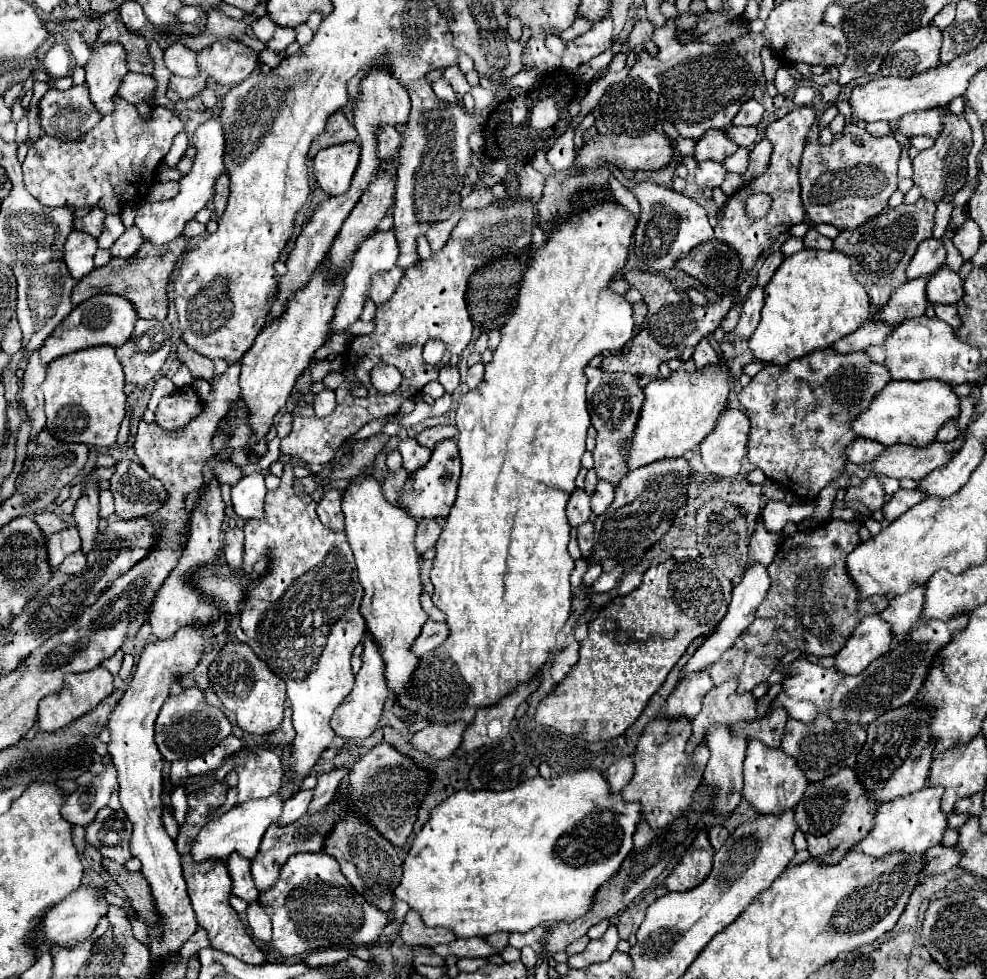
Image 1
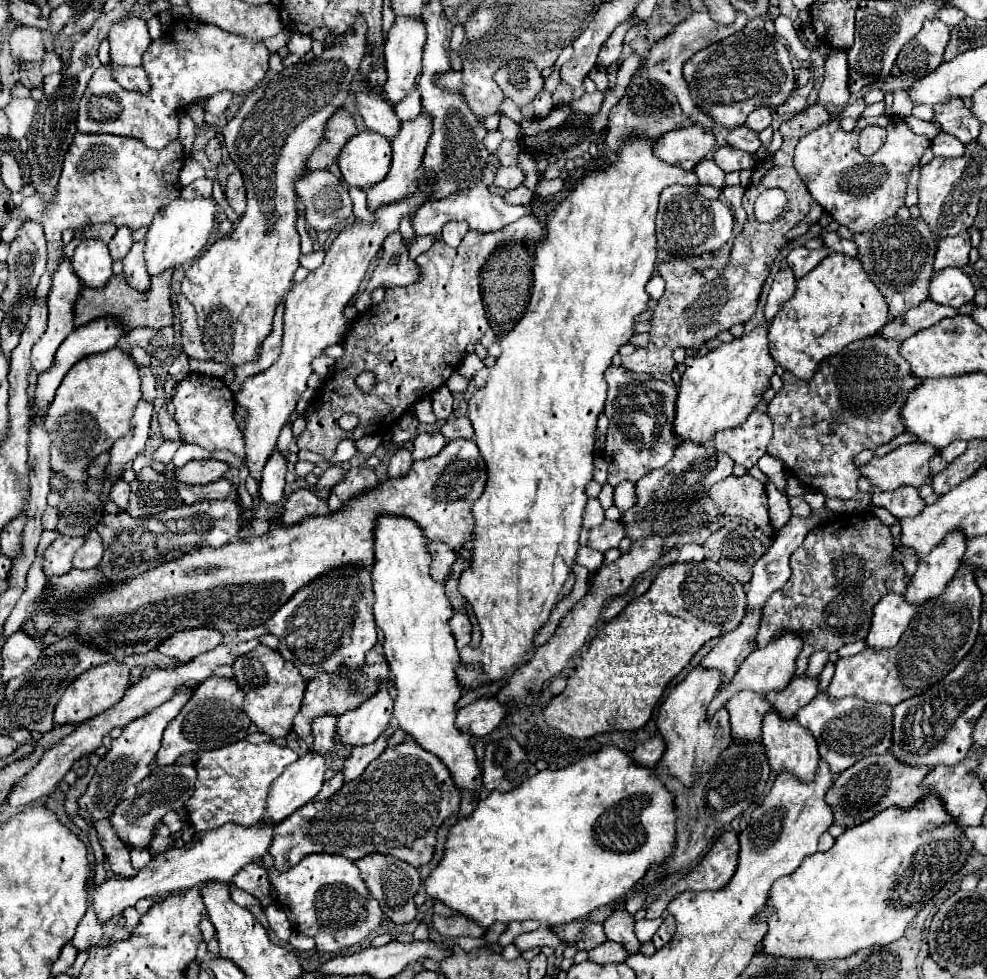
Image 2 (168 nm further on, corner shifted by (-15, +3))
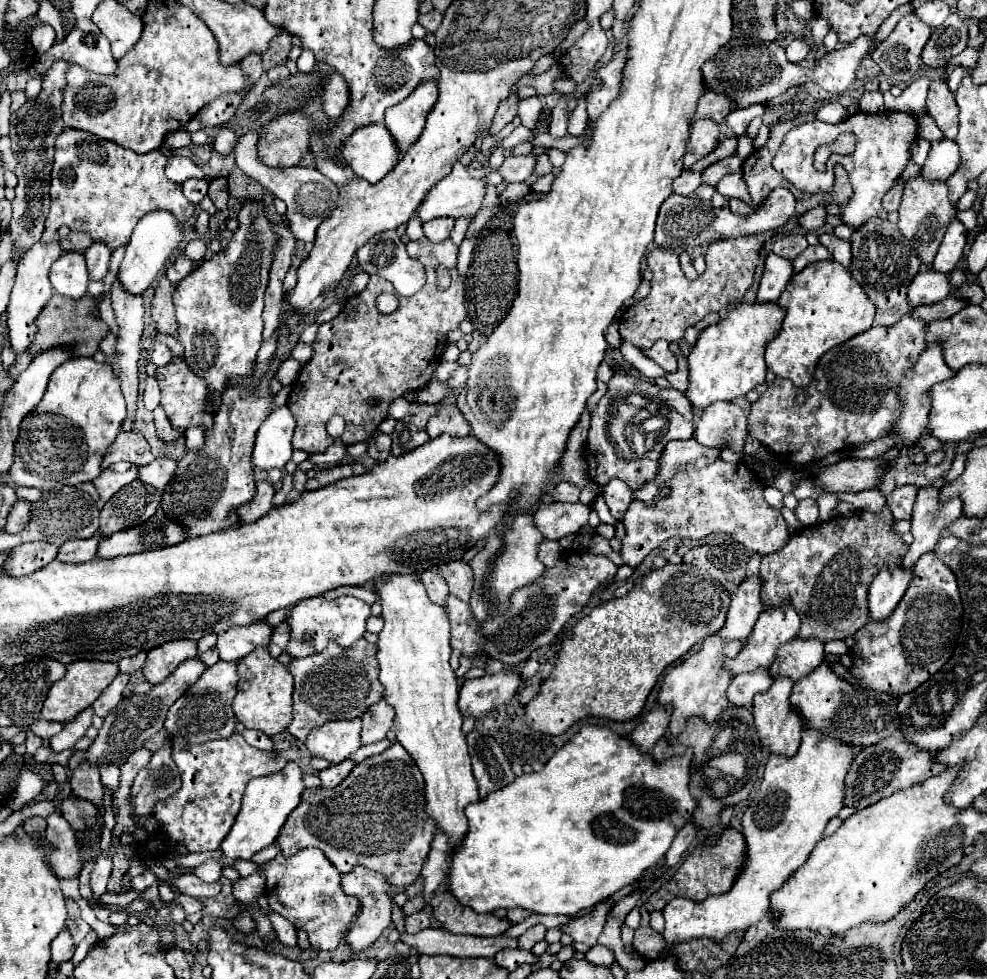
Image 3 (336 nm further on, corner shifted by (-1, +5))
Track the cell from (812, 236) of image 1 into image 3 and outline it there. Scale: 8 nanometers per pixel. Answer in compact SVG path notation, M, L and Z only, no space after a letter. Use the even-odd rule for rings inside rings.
M825 232L819 236L819 242L831 252L833 260L837 260L843 266L849 266L851 262L851 242L849 240L839 240L831 232Z

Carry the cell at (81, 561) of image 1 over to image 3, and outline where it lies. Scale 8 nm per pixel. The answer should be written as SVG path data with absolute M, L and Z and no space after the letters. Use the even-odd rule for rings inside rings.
M99 536L87 538L87 540L69 540L59 548L57 560L67 562L67 564L79 564L79 562L89 562L95 558L99 544Z

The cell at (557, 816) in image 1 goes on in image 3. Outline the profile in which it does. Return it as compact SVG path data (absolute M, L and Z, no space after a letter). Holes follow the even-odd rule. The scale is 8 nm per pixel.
M583 726L581 732L569 744L565 744L559 752L555 752L555 756L545 764L545 768L541 772L523 774L523 776L515 778L513 784L507 784L505 788L489 794L485 800L479 800L477 804L469 804L465 808L465 814L469 818L469 832L465 834L465 838L459 842L459 846L455 848L455 852L451 856L451 866L449 866L451 894L463 906L473 908L477 914L487 914L497 908L509 910L509 908L519 906L519 908L525 908L525 910L537 912L537 914L569 914L569 916L573 916L579 910L595 906L597 902L615 894L623 886L637 882L645 870L661 866L661 860L663 860L665 852L669 850L675 834L689 822L691 812L697 806L693 796L689 794L689 764L691 764L691 754L685 752L683 756L673 756L659 766L659 764L655 764L655 760L649 754L641 754L629 740L613 734L611 730L601 728L601 726Z

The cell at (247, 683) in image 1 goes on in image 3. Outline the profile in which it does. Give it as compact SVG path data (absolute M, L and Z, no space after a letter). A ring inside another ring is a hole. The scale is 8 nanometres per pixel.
M257 648L237 662L239 686L237 696L233 698L233 712L245 728L261 730L267 736L283 732L291 722L291 694L293 694L293 676L285 664L275 660L267 648Z

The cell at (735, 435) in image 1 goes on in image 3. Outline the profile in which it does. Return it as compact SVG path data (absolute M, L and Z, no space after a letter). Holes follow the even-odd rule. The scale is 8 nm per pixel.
M715 402L699 418L695 440L709 448L741 452L749 436L747 414L735 402Z

